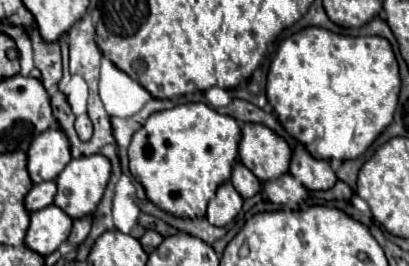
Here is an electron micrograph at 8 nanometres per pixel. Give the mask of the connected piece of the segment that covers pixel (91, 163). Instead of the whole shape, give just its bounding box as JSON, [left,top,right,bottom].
[55,154,111,218]

